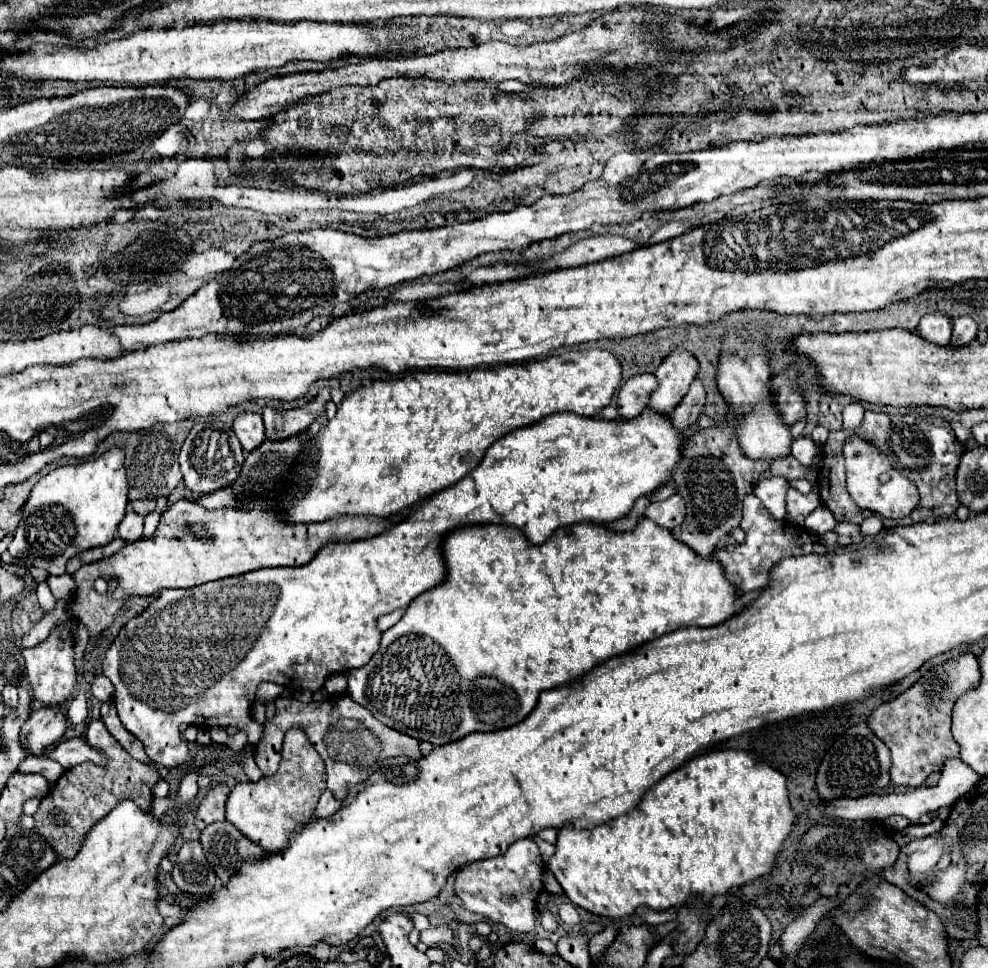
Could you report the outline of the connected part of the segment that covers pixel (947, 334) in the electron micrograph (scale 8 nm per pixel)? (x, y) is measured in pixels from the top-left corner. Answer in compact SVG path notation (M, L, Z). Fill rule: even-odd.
M929 313L921 319L919 323L919 333L921 337L929 339L931 343L937 345L947 345L951 339L951 319L945 313Z

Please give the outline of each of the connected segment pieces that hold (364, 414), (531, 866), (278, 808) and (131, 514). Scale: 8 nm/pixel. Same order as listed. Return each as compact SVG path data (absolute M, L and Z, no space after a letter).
M599 349L583 350L582 353L553 355L539 361L499 365L493 369L473 371L425 371L423 377L415 375L416 370L401 379L375 379L371 385L363 385L361 391L347 395L337 415L321 429L297 459L297 467L291 475L289 487L281 491L279 499L287 509L289 521L309 523L325 521L337 515L379 515L401 513L415 501L441 491L471 469L475 469L485 451L509 431L531 425L551 413L571 411L583 417L593 417L611 403L615 389L621 383L621 363L609 351Z
M525 837L515 841L503 855L483 861L473 861L455 873L455 895L463 901L465 909L483 915L491 923L501 923L517 933L535 929L537 899L543 887L545 863L533 839Z
M293 727L285 733L282 760L273 777L263 777L257 783L239 781L227 799L227 821L235 825L247 839L261 845L267 853L279 853L287 847L295 829L309 823L319 795L325 791L325 763L309 743L303 729Z
M127 511L125 519L119 523L117 529L117 537L125 539L125 541L135 541L143 535L143 515L135 513L135 511Z

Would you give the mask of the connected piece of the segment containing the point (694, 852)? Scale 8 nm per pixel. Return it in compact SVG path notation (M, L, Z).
M717 749L689 759L683 767L663 777L647 791L647 797L643 797L637 809L625 817L591 829L563 825L547 869L575 905L597 915L621 919L633 915L639 905L663 911L687 905L693 895L711 901L717 893L727 893L731 887L739 887L769 873L793 823L795 815L789 807L783 773L755 761L749 751Z

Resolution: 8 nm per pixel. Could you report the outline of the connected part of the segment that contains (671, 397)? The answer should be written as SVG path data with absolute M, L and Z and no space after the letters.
M677 347L671 355L663 359L663 363L655 371L655 377L659 379L659 389L655 389L655 393L651 395L649 409L671 415L671 409L679 405L697 373L699 361L695 359L695 355L683 347Z

